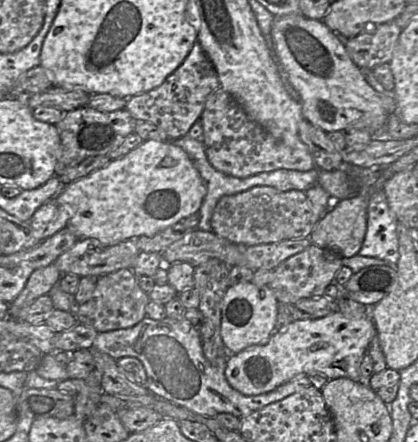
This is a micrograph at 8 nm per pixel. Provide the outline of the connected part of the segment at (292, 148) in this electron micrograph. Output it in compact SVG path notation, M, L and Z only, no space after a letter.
M221 87L207 97L201 122L208 161L224 174L248 178L278 169L306 172L315 168L308 147L298 135L285 134L281 139L273 137L262 126L251 120L240 104Z

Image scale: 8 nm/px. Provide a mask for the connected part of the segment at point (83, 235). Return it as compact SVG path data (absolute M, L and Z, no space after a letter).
M147 140L125 156L63 185L55 201L68 214L67 227L77 239L97 239L104 246L140 236L154 236L198 213L207 193L204 180L188 154L171 142Z

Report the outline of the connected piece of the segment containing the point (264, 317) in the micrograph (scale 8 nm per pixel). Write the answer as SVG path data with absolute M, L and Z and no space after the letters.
M252 282L229 286L221 306L221 336L232 355L252 345L265 345L274 334L279 301L269 286L259 287Z

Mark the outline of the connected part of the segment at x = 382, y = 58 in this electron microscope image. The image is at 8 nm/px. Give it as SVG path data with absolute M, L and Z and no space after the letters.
M395 20L376 25L372 32L363 31L349 38L345 44L346 51L359 68L372 69L389 63L401 30Z

